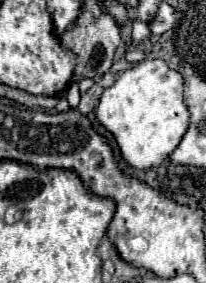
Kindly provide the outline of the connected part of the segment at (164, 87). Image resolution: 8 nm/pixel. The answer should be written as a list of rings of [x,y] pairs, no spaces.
[[[144,59],[124,71],[112,87],[108,87],[96,107],[96,121],[114,135],[122,159],[132,169],[158,167],[178,147],[184,137],[190,113],[184,105],[184,79],[162,59]]]

